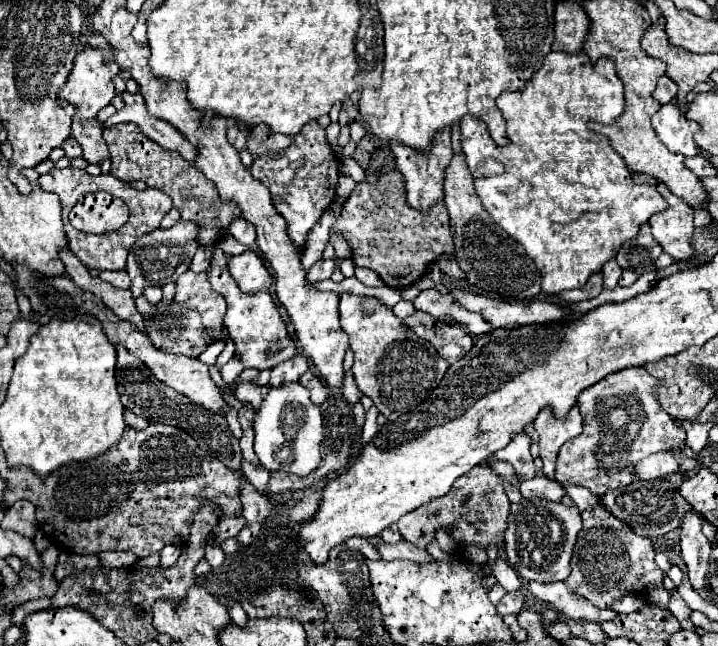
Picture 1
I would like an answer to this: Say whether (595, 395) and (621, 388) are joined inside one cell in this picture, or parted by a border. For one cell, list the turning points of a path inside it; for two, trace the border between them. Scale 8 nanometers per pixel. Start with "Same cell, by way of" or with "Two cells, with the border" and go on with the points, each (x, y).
Same cell, by way of (608, 392)

